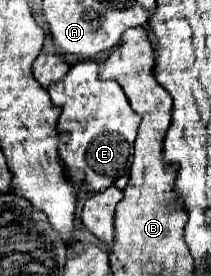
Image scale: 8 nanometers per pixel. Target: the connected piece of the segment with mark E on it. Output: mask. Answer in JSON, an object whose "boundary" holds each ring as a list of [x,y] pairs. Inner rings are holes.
{"boundary":[[[93,60],[71,66],[63,82],[49,86],[51,102],[61,108],[57,130],[67,142],[59,144],[59,154],[71,178],[89,192],[111,186],[119,176],[129,172],[131,150],[139,126],[139,116],[131,110],[123,88],[115,80],[99,80],[99,66]]]}

